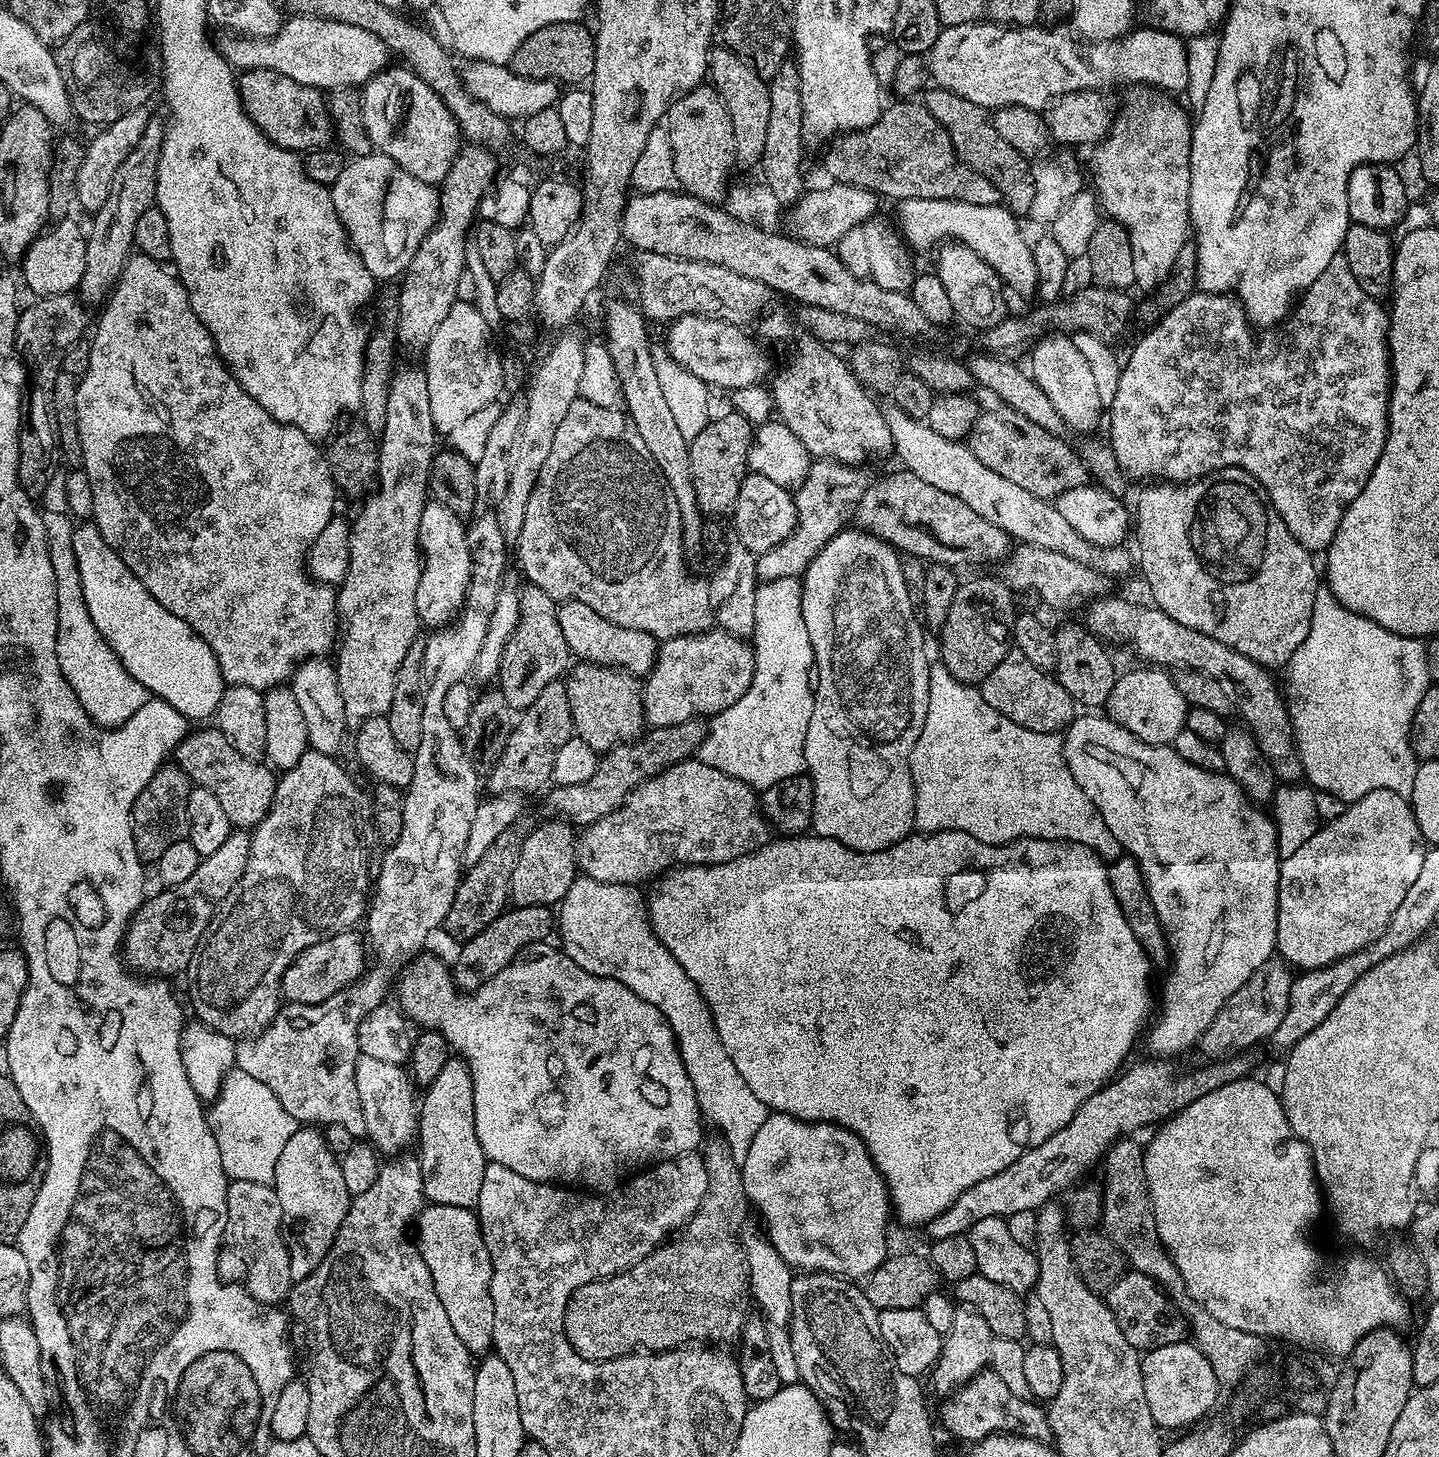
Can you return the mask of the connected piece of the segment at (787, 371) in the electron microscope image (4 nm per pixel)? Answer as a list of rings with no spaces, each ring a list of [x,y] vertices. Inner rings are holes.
[[[811,334],[804,337],[796,344],[796,357],[792,364],[788,364],[776,377],[770,380],[772,402],[778,419],[798,437],[798,442],[806,446],[809,456],[825,460],[837,460],[843,464],[863,465],[864,460],[871,456],[880,456],[883,452],[893,451],[890,426],[886,426],[881,405],[876,405],[873,393],[861,384],[860,379],[852,373],[849,361],[840,356],[835,356],[831,347],[825,346]]]

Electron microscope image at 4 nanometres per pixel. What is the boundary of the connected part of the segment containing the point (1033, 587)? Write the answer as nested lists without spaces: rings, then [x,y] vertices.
[[[1021,543],[1019,546],[1016,546],[1016,549],[1014,548],[1011,549],[1011,552],[1013,551],[1012,557],[1005,562],[1004,573],[1002,573],[1008,587],[1013,590],[1021,588],[1024,592],[1037,592],[1052,608],[1060,608],[1063,604],[1070,603],[1071,600],[1082,599],[1083,596],[1088,596],[1087,598],[1099,598],[1109,591],[1109,581],[1106,579],[1103,571],[1097,570],[1092,564],[1084,564],[1082,561],[1070,558],[1061,552],[1039,548],[1034,544]]]

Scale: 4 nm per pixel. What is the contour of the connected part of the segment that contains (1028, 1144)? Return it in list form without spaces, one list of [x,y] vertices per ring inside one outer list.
[[[925,832],[908,836],[886,850],[855,852],[842,846],[842,842],[815,834],[801,834],[780,839],[784,840],[773,839],[749,856],[743,856],[734,862],[677,866],[663,873],[658,880],[660,889],[657,890],[656,897],[652,901],[649,899],[646,904],[652,931],[656,933],[662,946],[666,946],[670,954],[674,954],[674,962],[678,962],[678,966],[686,970],[690,982],[694,982],[694,986],[708,1003],[708,1009],[712,1012],[712,1021],[718,1030],[718,1038],[722,1046],[726,1046],[726,1054],[730,1054],[730,1062],[734,1062],[738,1074],[742,1074],[746,1086],[754,1090],[754,1095],[762,1098],[762,1102],[772,1112],[785,1112],[787,1116],[793,1116],[799,1120],[840,1124],[850,1129],[857,1138],[863,1140],[872,1155],[872,1161],[875,1162],[876,1169],[879,1170],[880,1177],[884,1179],[884,1185],[888,1188],[888,1198],[894,1209],[895,1219],[897,1216],[904,1224],[927,1225],[929,1220],[942,1214],[942,1210],[946,1210],[958,1198],[958,1194],[970,1190],[974,1182],[982,1182],[982,1178],[994,1178],[994,1174],[1018,1162],[1022,1154],[1026,1154],[1034,1146],[1046,1142],[1046,1138],[1062,1130],[1062,1126],[1066,1126],[1070,1118],[1074,1118],[1081,1104],[1099,1092],[1121,1071],[1125,1063],[1123,1062],[1124,1052],[1130,1051],[1135,1046],[1140,1031],[1142,1036],[1154,1012],[1152,996],[1148,993],[1148,970],[1150,971],[1148,956],[1138,938],[1135,937],[1134,931],[1131,930],[1130,922],[1126,922],[1118,906],[1118,898],[1114,896],[1114,890],[1108,881],[1108,864],[1086,846],[1069,840],[1039,840],[1026,836],[1023,840],[1011,840],[1009,844],[983,844],[978,838],[965,832]]]

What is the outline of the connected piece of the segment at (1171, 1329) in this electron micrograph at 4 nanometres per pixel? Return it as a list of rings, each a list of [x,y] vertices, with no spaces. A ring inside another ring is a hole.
[[[1135,1270],[1125,1271],[1114,1282],[1114,1286],[1106,1293],[1108,1309],[1118,1322],[1118,1330],[1126,1337],[1126,1342],[1143,1354],[1158,1346],[1179,1344],[1186,1336],[1186,1321],[1175,1304],[1160,1288],[1155,1280]]]

